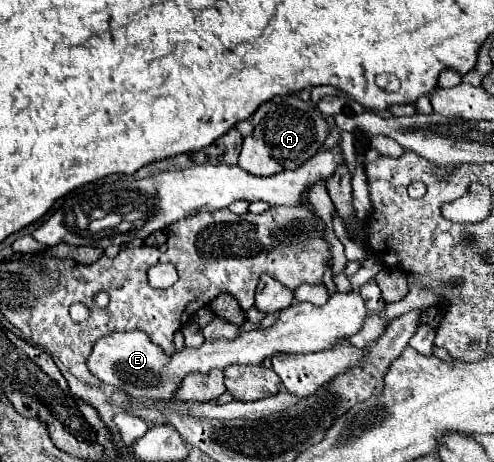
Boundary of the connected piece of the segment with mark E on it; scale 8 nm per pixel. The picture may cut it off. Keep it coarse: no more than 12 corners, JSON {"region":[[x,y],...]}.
{"region":[[359,293],[297,303],[267,329],[163,355],[143,331],[93,345],[89,371],[135,399],[189,373],[333,349],[369,311]]}

